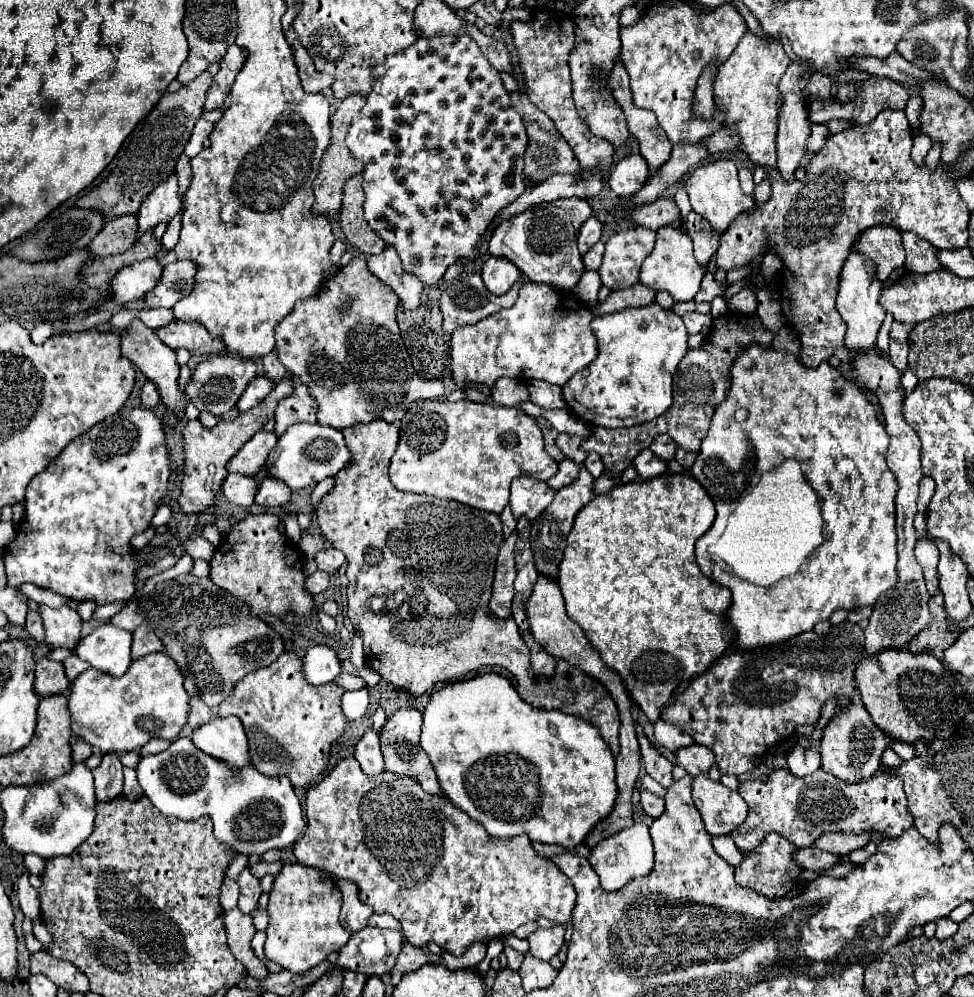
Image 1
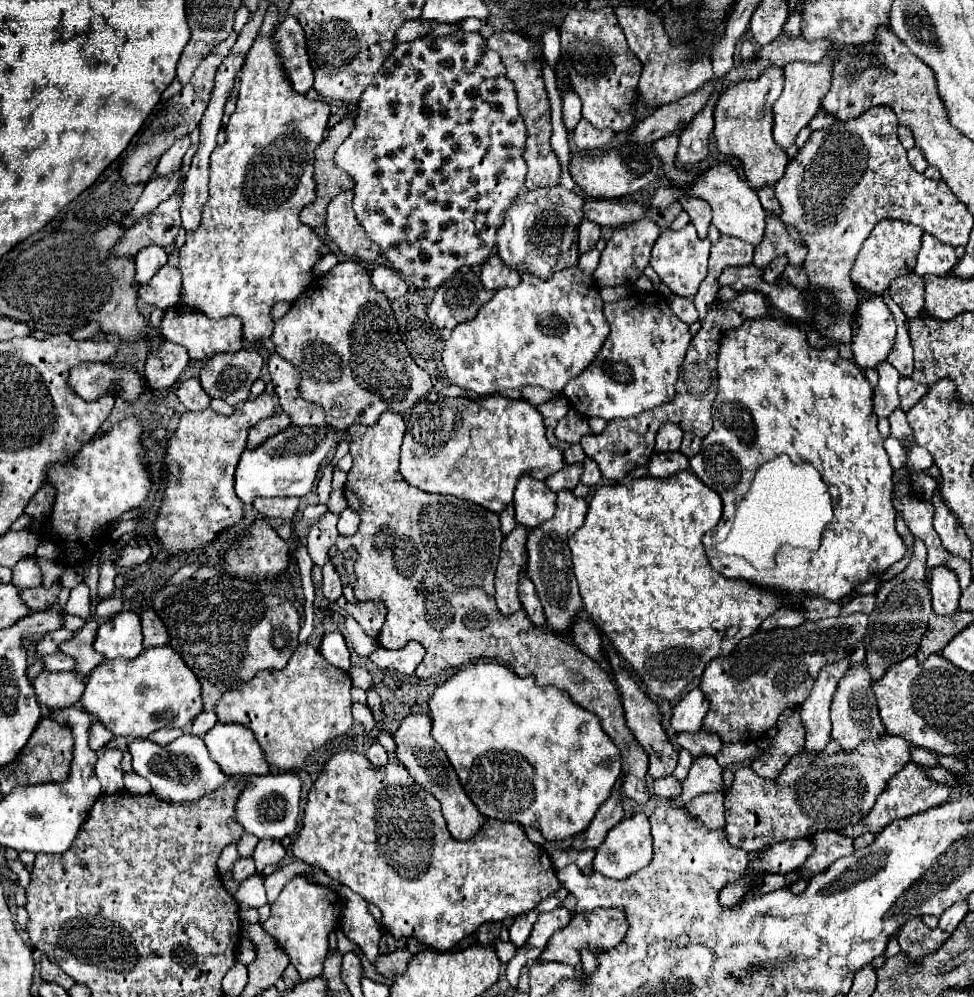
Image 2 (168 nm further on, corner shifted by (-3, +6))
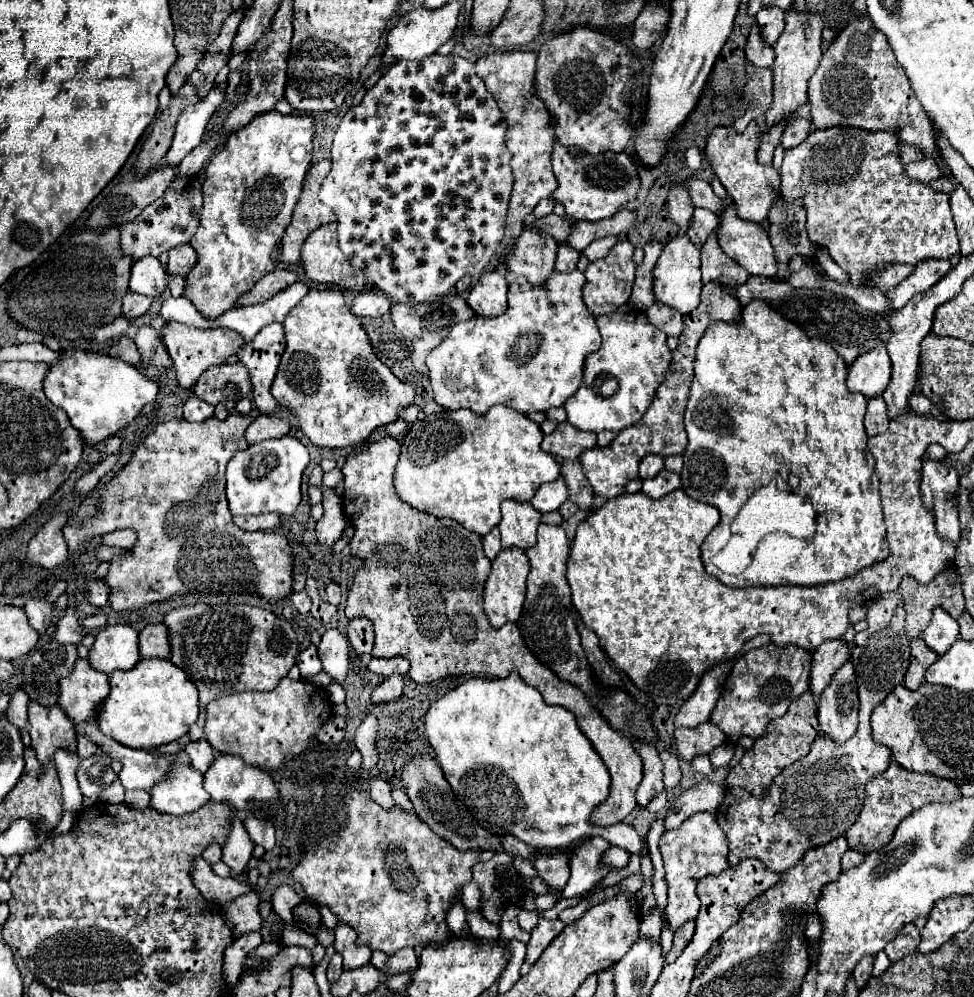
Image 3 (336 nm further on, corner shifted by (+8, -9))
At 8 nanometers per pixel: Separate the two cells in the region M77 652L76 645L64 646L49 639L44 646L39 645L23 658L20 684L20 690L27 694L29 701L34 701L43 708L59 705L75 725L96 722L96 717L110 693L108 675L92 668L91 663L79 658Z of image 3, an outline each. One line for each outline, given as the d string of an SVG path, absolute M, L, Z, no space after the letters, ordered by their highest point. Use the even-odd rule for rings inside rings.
M51 639L44 646L38 646L23 658L22 682L20 690L27 694L29 701L43 708L59 704L60 678L73 672L79 658L77 646L64 646Z
M81 658L77 659L73 672L60 678L59 689L58 705L75 725L96 722L96 717L98 717L99 711L103 707L104 701L107 700L108 693L110 693L108 675L98 672L91 667L89 661Z

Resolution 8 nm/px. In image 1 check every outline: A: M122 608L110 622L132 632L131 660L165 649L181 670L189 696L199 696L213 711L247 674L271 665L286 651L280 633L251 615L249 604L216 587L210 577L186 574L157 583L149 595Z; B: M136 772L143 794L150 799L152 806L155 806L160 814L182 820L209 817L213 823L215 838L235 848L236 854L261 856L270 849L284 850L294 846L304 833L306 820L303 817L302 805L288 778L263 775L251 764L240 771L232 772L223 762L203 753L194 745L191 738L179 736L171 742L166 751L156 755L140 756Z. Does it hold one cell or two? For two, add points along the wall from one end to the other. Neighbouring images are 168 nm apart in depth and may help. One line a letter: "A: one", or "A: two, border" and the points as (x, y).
A: two, border (132, 632), (141, 624), (144, 624), (152, 630), (165, 648)
B: one

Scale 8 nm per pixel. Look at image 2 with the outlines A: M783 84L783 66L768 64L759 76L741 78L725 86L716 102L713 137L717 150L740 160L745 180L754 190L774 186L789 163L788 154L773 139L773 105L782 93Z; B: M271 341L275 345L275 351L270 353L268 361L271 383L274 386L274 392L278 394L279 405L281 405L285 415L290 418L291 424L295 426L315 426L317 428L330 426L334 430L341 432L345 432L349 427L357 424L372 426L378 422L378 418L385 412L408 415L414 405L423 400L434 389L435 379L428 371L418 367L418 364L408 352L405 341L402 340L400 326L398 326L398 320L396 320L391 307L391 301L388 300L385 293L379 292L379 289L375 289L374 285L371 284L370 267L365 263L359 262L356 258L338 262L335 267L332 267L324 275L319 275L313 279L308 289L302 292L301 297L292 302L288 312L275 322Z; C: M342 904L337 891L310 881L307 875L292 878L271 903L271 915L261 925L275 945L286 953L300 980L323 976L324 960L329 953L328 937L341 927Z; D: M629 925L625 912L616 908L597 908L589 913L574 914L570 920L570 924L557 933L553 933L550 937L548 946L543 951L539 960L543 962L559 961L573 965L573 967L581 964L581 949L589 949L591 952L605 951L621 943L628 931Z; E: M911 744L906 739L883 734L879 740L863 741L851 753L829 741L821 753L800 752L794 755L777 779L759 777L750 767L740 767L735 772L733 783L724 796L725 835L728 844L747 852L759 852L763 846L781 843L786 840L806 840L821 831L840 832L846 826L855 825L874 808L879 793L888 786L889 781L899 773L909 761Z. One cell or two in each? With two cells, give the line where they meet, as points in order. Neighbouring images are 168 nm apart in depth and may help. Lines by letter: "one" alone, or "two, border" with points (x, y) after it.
A: one
B: two, border (274, 351), (285, 358), (298, 372), (301, 394), (322, 407), (327, 425)
C: one
D: one
E: one

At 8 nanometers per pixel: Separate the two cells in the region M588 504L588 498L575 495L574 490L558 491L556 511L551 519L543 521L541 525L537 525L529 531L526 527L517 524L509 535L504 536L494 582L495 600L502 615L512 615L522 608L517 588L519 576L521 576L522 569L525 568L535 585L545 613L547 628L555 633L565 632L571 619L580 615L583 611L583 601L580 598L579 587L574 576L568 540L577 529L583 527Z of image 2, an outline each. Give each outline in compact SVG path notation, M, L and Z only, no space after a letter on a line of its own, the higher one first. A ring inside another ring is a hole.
M574 490L558 491L554 516L528 531L527 571L530 580L535 585L545 613L547 628L555 633L565 632L571 619L574 616L579 616L583 611L583 601L580 598L579 587L574 576L568 540L577 529L583 527L588 504L588 498L575 495Z
M517 524L501 543L494 586L497 607L504 616L512 615L522 608L517 588L521 571L527 568L527 536L527 528Z

